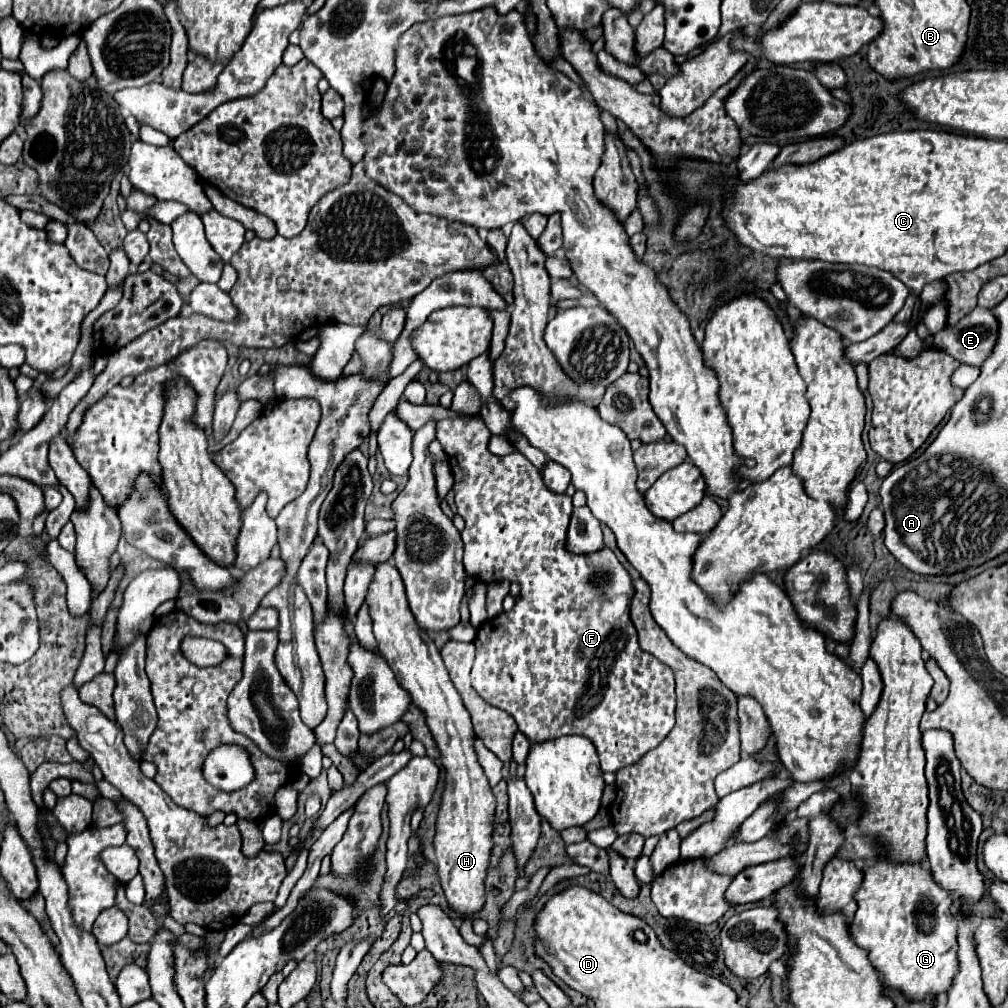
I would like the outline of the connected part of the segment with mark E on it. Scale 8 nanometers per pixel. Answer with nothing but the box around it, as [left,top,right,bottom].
[933,306,997,366]

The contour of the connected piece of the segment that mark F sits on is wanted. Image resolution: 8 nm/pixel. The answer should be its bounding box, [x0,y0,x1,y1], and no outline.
[437,416,675,772]

